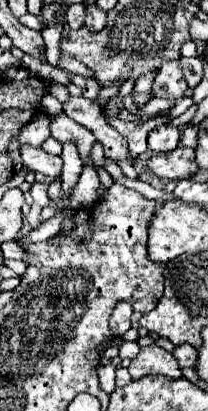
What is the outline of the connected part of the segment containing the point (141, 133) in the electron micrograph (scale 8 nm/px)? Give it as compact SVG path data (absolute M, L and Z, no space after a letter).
M107 115L107 123L111 123L111 127L115 127L129 141L129 153L133 157L143 155L147 151L149 133L155 127L159 127L163 123L169 123L169 121L171 121L169 117L157 117L157 119L147 119L143 123L127 123L127 121L119 121L119 119Z

